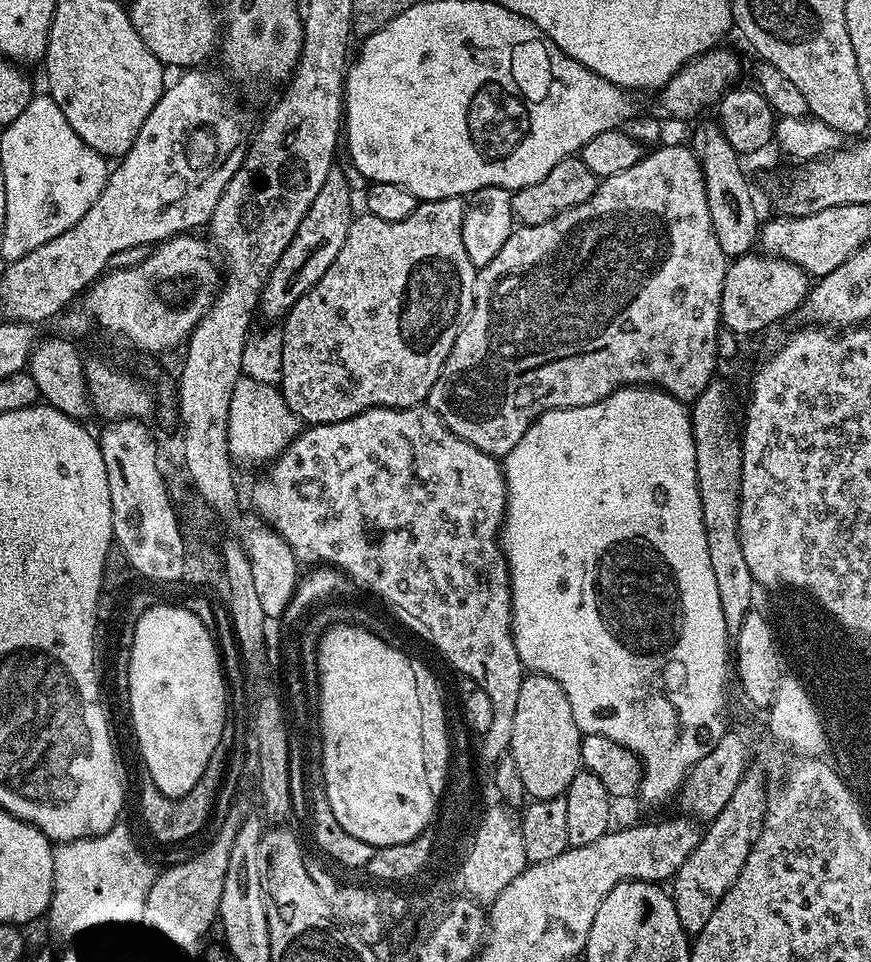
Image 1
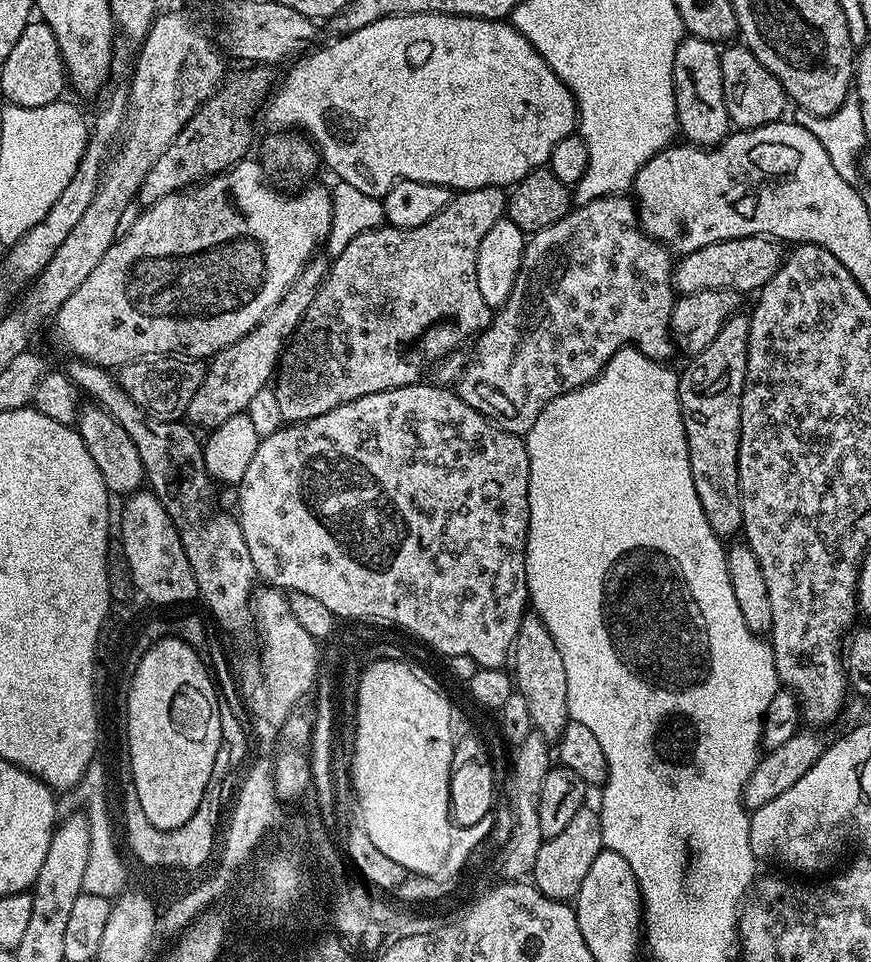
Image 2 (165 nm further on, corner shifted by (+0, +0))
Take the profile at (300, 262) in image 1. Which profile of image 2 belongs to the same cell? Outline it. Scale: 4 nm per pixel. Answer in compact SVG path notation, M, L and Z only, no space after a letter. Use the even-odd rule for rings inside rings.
M320 254L313 256L282 299L264 315L258 326L254 326L254 330L250 330L250 334L238 338L238 342L226 346L207 361L202 386L198 386L194 398L190 398L190 406L186 413L189 425L205 430L220 428L222 422L249 411L252 399L267 384L269 387L280 363L280 355L284 353L285 344L296 333L296 327L302 322L306 310L310 310L310 302L314 302L320 284L327 275L328 264L325 257Z

